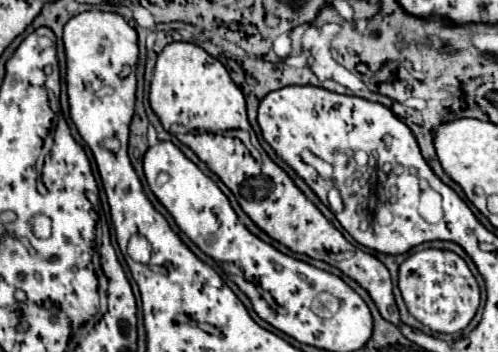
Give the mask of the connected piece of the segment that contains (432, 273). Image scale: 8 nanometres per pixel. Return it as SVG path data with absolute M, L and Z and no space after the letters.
M423 249L399 265L397 283L409 313L435 333L457 333L469 325L480 305L480 287L467 263L453 251Z

